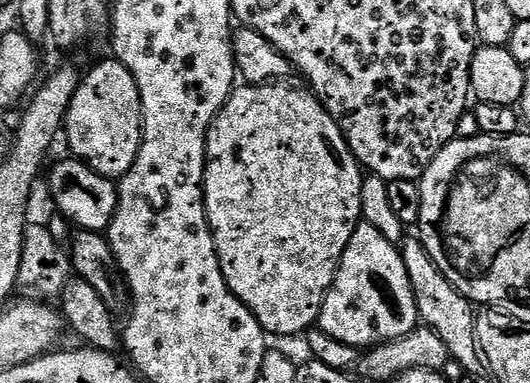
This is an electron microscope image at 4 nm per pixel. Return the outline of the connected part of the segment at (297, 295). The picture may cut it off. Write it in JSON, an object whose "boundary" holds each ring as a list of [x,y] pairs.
{"boundary":[[[276,81],[274,83],[261,83],[258,85],[239,85],[235,90],[231,92],[229,101],[221,109],[221,113],[213,121],[213,125],[209,129],[207,134],[207,164],[205,165],[205,173],[203,174],[203,204],[207,210],[207,224],[211,226],[211,236],[215,242],[215,248],[219,254],[219,264],[221,265],[221,273],[225,277],[225,281],[229,285],[229,289],[234,295],[241,300],[244,305],[248,307],[253,313],[253,317],[257,317],[257,321],[263,326],[264,332],[268,336],[274,337],[274,335],[299,335],[312,330],[319,322],[319,314],[323,308],[323,302],[327,296],[327,290],[333,285],[335,275],[339,271],[339,262],[341,257],[345,253],[345,249],[349,245],[349,241],[353,237],[355,228],[359,226],[361,222],[361,216],[363,210],[361,209],[361,185],[365,178],[364,168],[360,167],[359,163],[355,159],[355,155],[349,149],[349,145],[345,141],[345,137],[341,133],[341,129],[335,124],[335,118],[325,110],[322,102],[310,90],[304,89],[302,91],[299,87],[290,87],[290,82]]]}

